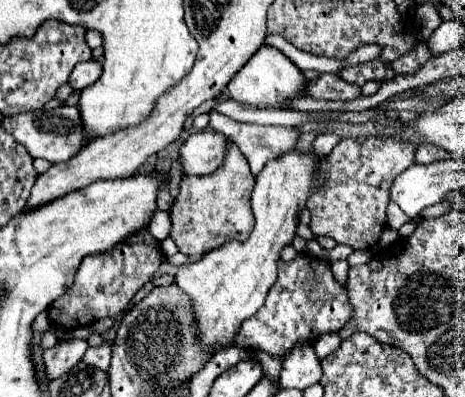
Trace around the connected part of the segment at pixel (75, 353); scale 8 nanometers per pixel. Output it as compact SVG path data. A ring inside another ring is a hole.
M73 339L73 341L63 341L57 343L55 347L47 349L43 353L43 363L45 363L45 377L49 381L65 375L87 351L87 341Z

